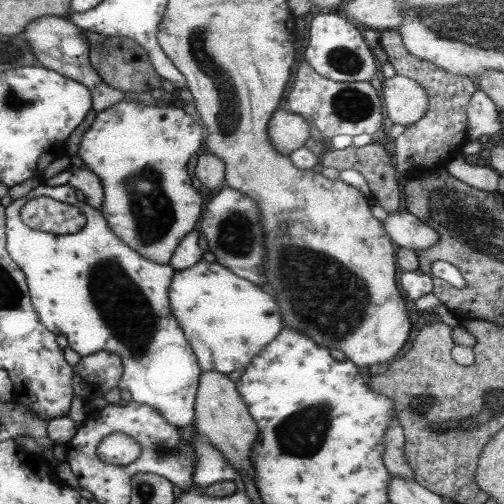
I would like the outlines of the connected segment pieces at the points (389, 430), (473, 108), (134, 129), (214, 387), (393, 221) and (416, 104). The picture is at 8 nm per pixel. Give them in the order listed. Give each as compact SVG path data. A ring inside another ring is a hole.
M394 417L387 425L383 438L382 459L389 474L405 480L414 480L414 472L404 459L404 434L399 421Z
M479 88L468 100L465 116L467 116L466 140L477 140L482 134L491 135L500 129L496 105Z
M123 99L118 104L96 112L94 121L87 131L85 131L79 143L77 156L81 158L85 167L89 169L97 178L99 178L103 189L103 204L100 211L107 221L108 227L113 234L121 239L131 250L134 250L139 256L155 262L157 264L169 264L169 259L173 251L177 248L179 241L197 227L197 223L201 219L201 196L198 189L191 185L191 178L187 174L187 160L194 153L198 153L203 147L203 126L195 123L189 114L185 114L182 109L176 107L159 107L159 106L142 106L134 101L127 102Z
M201 372L199 384L194 396L194 428L211 448L224 456L238 474L243 470L252 479L253 469L250 463L253 447L257 442L257 425L248 413L246 404L237 392L235 382L226 375L217 372Z
M405 210L389 212L382 223L391 242L400 248L415 252L429 248L438 239L438 234L430 226L421 223L415 215Z
M394 75L381 79L383 106L390 124L413 124L428 107L426 92L414 80Z

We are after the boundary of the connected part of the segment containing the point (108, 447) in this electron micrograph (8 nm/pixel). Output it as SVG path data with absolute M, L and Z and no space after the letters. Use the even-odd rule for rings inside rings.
M122 432L105 435L99 444L95 455L105 464L127 466L139 457L139 444Z

